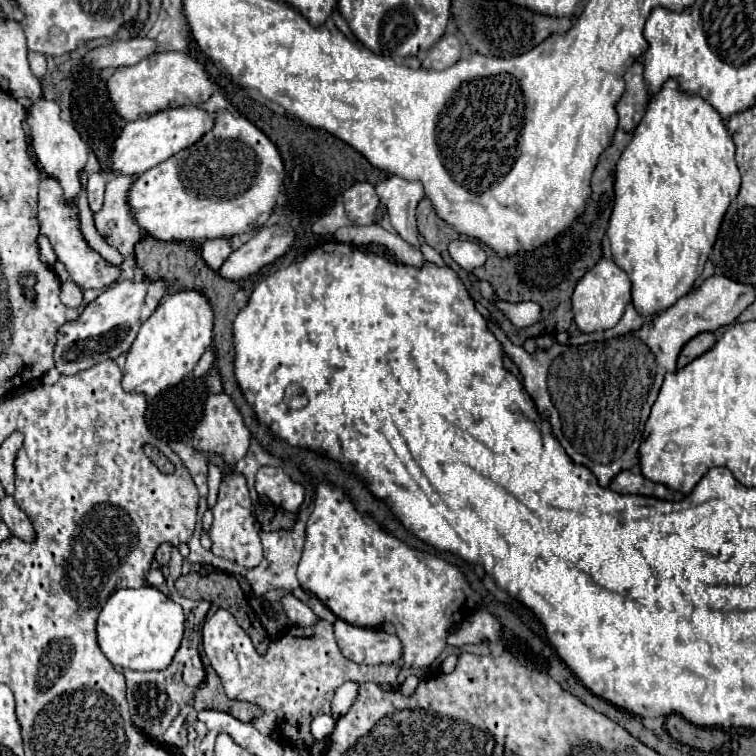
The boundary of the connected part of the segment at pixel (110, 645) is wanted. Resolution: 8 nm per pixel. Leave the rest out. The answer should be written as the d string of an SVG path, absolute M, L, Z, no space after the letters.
M123 588L107 600L97 618L97 642L109 662L119 670L165 670L181 644L183 624L183 608L157 588Z

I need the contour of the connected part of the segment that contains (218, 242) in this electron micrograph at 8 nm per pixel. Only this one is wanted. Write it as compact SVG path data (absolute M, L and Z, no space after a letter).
M225 236L225 238L211 238L211 240L205 240L203 246L201 246L201 254L203 254L203 260L209 264L209 268L213 270L219 270L223 266L223 262L231 256L233 248L231 248L231 238Z

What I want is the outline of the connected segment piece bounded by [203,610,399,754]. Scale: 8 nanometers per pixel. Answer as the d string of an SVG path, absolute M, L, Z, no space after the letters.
M217 610L205 624L203 624L203 648L205 654L215 668L215 672L221 678L221 684L231 700L241 700L241 702L251 702L263 708L263 718L253 720L257 730L261 734L273 734L277 728L283 730L285 738L289 738L297 748L301 748L303 754L307 754L307 748L315 742L309 724L313 720L313 714L329 714L331 712L331 700L335 690L345 684L345 682L375 682L381 688L389 688L391 684L397 682L399 666L397 664L377 664L377 666L365 666L365 664L353 664L351 660L345 660L341 656L341 650L333 638L333 624L319 620L313 628L297 628L293 626L283 638L273 640L269 644L269 650L265 656L259 656L257 650L251 644L251 638L241 630L237 620L233 618L231 612L227 610Z

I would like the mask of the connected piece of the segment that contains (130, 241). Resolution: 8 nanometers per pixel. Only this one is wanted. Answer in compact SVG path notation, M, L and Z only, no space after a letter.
M129 174L111 176L105 188L103 208L95 214L97 232L109 246L117 248L123 258L133 254L133 246L141 238L141 230L129 206L129 190L135 179Z

